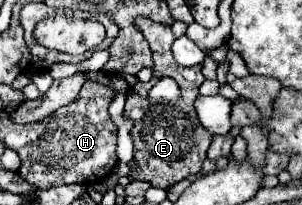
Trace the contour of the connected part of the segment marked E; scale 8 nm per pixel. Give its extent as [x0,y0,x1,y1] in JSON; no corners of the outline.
[124,17,212,189]

